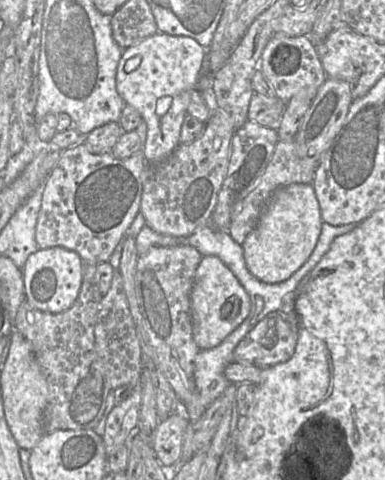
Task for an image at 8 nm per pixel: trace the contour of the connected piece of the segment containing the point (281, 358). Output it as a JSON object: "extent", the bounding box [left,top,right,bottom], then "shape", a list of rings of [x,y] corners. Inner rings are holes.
{"extent":[234,310,297,368],"shape":[[[281,310],[271,312],[238,343],[234,361],[260,368],[285,363],[293,356],[297,339],[296,314]]]}

